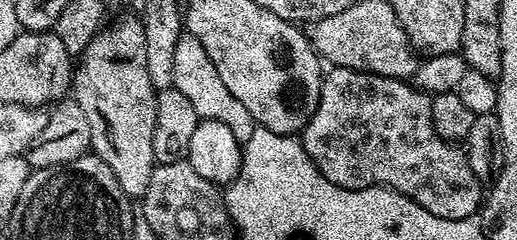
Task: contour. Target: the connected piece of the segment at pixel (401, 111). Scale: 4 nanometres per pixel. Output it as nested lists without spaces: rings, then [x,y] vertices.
[[[332,67],[324,75],[319,105],[301,139],[319,173],[338,188],[391,188],[429,210],[429,214],[450,220],[472,219],[484,203],[484,185],[469,170],[466,151],[458,143],[438,136],[433,130],[431,96],[406,80]]]

